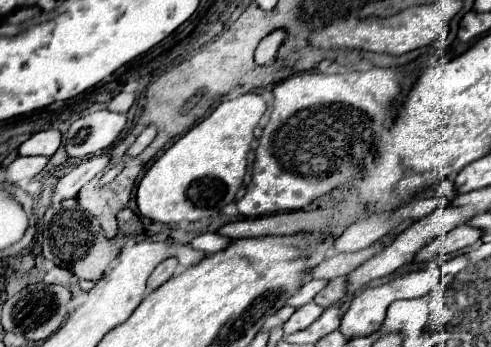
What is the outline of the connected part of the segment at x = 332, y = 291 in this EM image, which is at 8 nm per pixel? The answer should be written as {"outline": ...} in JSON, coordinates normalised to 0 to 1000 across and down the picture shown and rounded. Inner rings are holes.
{"outline":[[[709,793],[674,807],[668,821],[644,850],[640,870],[660,890],[690,882],[690,865],[705,850],[707,804]]]}

